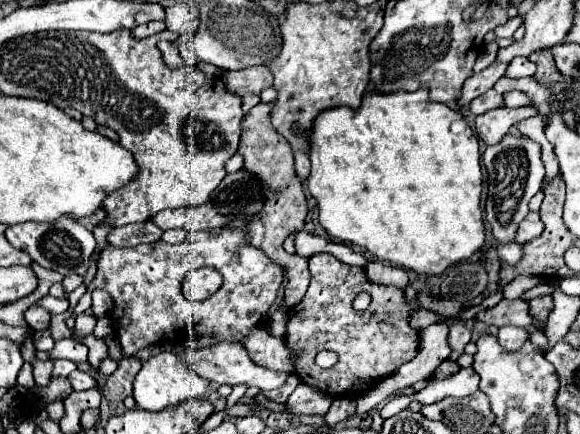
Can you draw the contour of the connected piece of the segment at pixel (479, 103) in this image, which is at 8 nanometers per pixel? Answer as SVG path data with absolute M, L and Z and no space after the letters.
M491 88L489 92L485 92L485 94L477 96L475 100L471 100L469 112L473 116L479 116L479 114L483 114L483 112L487 112L491 108L499 108L499 106L503 106L503 98L501 98L501 94L495 92L495 88Z

